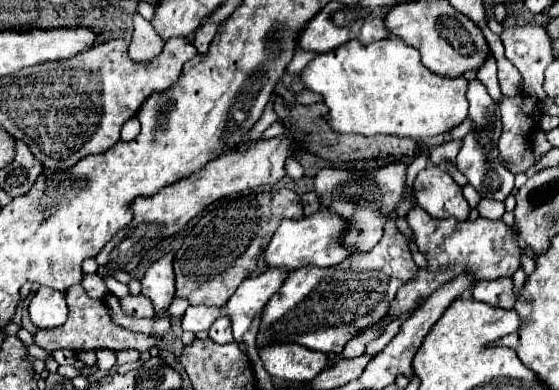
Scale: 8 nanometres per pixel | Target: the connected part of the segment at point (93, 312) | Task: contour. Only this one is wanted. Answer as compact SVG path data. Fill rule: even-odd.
M80 284L70 286L70 290L66 290L66 302L68 302L68 310L70 310L66 324L60 326L60 328L54 328L54 330L38 330L34 334L34 344L44 348L46 352L56 352L60 348L68 348L68 350L74 350L74 352L80 352L80 350L102 350L102 348L114 350L114 352L126 350L126 348L148 352L150 348L158 346L158 338L156 336L130 332L130 330L124 330L124 328L112 324L104 302L90 298L86 294L86 290L82 290Z

